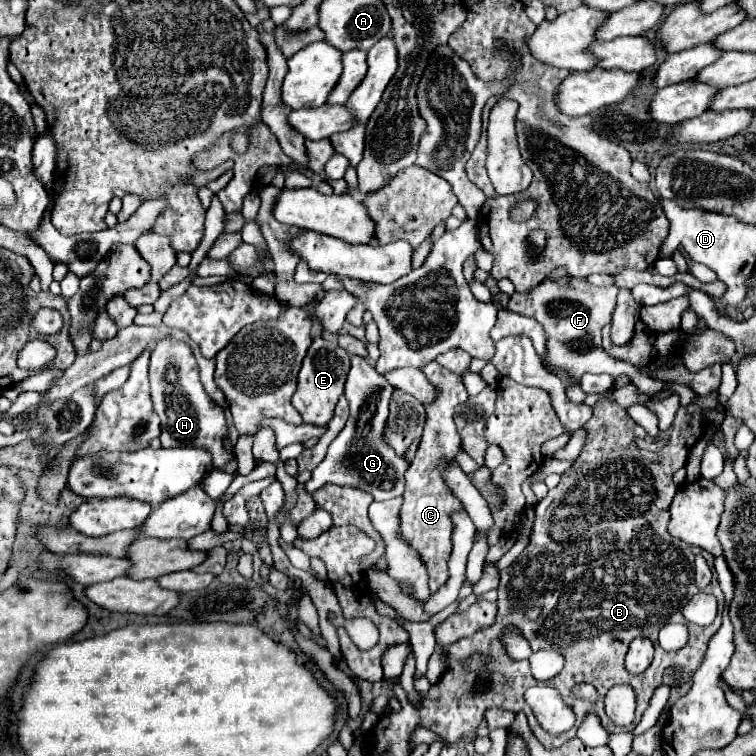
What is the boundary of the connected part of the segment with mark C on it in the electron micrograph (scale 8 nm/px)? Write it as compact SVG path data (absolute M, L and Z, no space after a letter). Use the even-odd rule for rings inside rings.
M430 361L422 367L422 373L432 381L436 389L436 399L430 403L422 403L426 411L426 425L422 433L420 447L416 451L416 457L412 459L408 471L406 471L406 491L404 491L404 505L400 511L402 521L402 537L416 547L420 553L420 559L426 563L430 573L430 591L438 591L448 581L448 557L452 553L452 515L456 511L462 511L462 503L454 497L454 493L444 483L444 465L448 461L454 461L456 455L462 449L460 435L454 425L454 407L466 402L468 391L462 383L460 375L450 373L448 369L440 367L436 361ZM458 405L458 406L456 406Z

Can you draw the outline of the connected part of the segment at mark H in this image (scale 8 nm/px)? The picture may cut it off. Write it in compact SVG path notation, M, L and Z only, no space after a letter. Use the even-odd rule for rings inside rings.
M164 337L156 343L150 355L150 389L154 411L162 419L162 447L204 447L214 457L214 467L224 467L234 459L222 449L222 437L226 435L224 411L204 393L198 377L198 363L188 343L174 337ZM174 383L174 387L170 387Z

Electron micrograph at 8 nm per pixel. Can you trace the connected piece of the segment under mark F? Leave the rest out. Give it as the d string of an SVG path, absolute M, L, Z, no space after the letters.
M558 277L558 279L544 279L540 285L532 287L526 293L514 293L510 297L508 309L526 317L536 319L546 333L546 365L554 369L562 369L572 381L580 381L584 373L608 373L608 375L628 375L632 383L646 393L648 397L660 397L668 393L680 395L682 403L688 405L692 401L692 391L680 383L656 381L644 373L640 373L632 363L620 361L610 357L602 349L602 327L610 323L612 309L616 305L616 287L596 287L586 279L576 277Z

